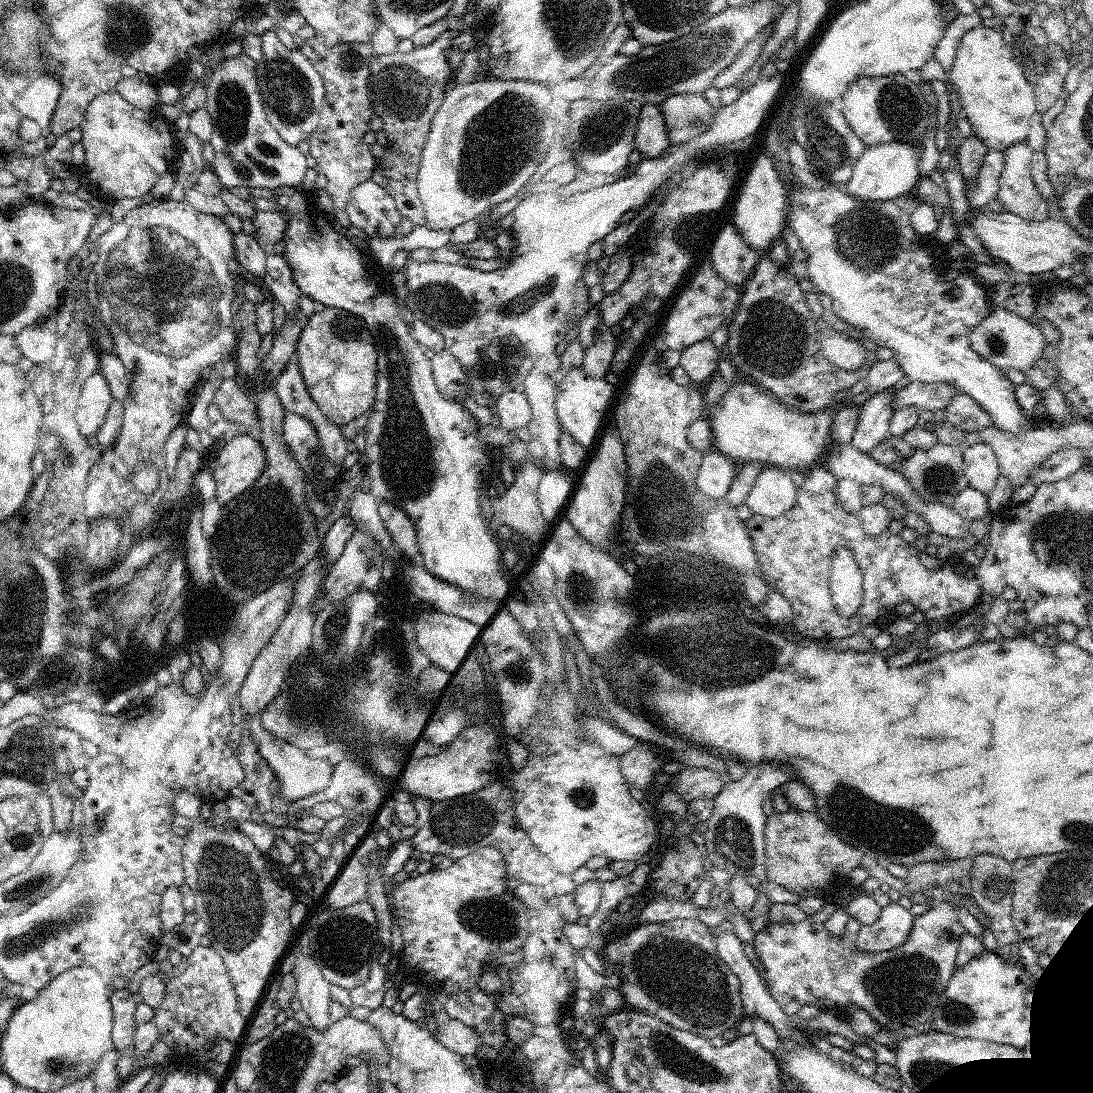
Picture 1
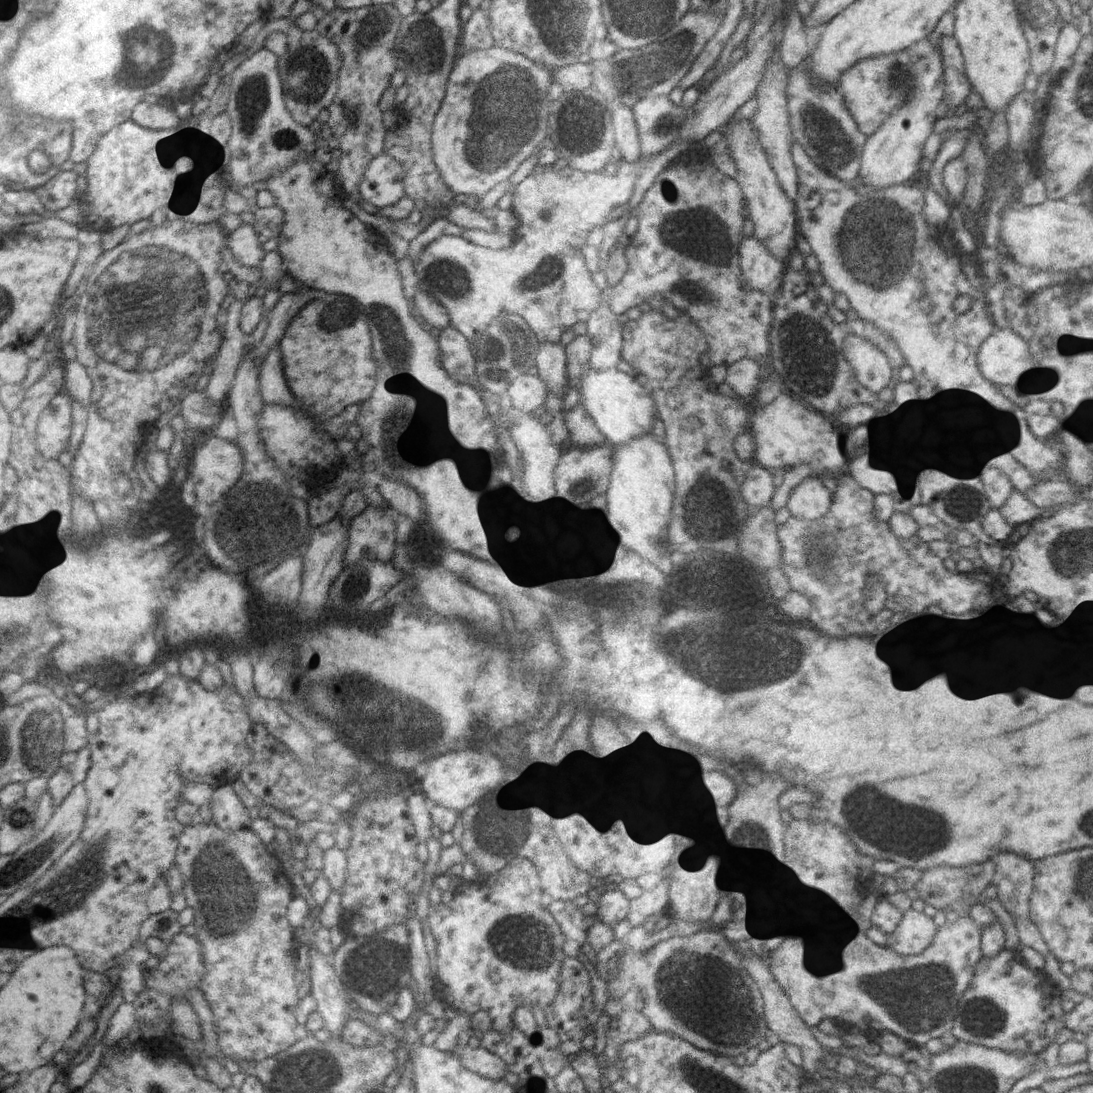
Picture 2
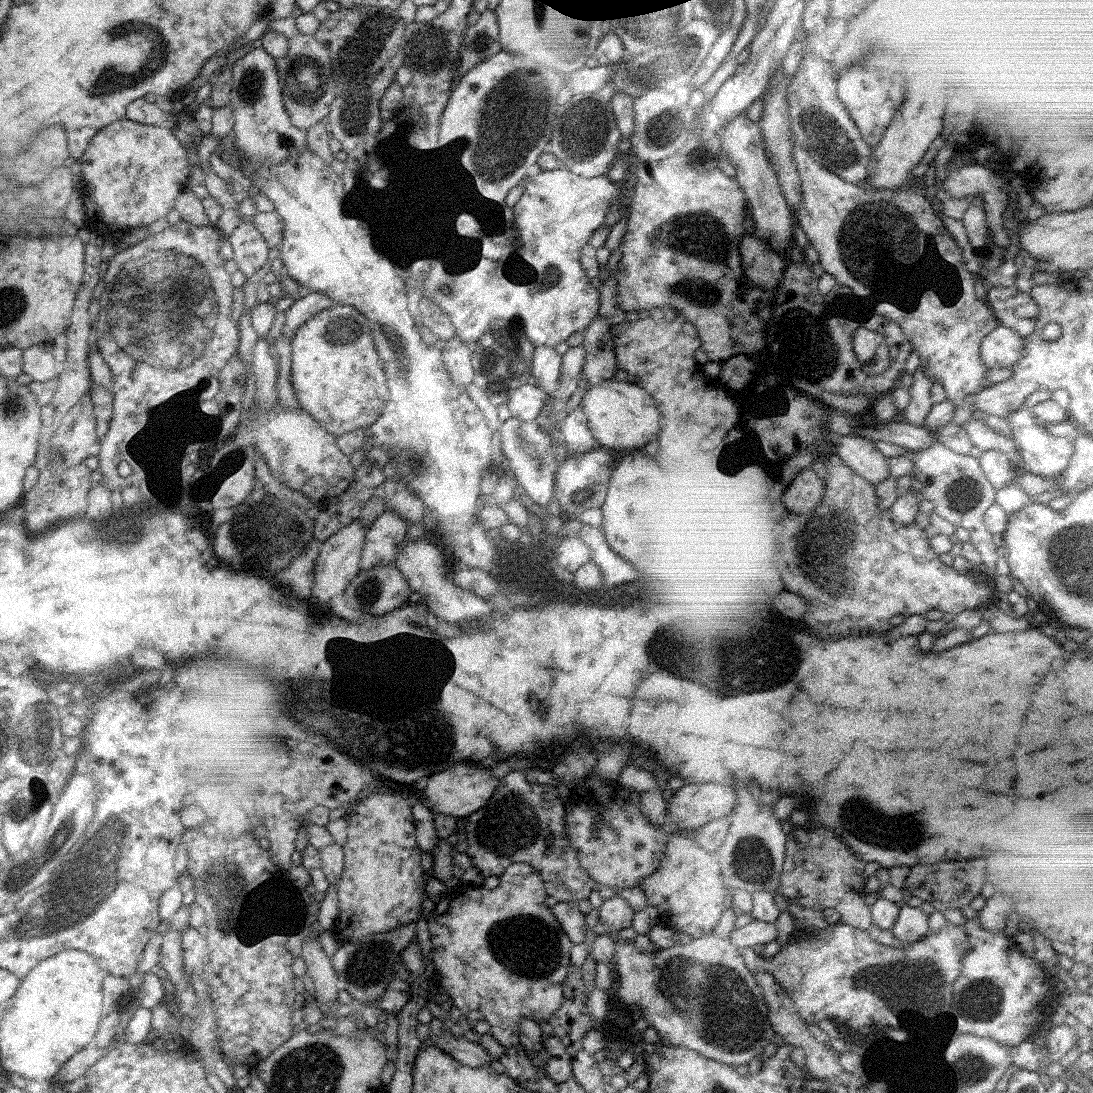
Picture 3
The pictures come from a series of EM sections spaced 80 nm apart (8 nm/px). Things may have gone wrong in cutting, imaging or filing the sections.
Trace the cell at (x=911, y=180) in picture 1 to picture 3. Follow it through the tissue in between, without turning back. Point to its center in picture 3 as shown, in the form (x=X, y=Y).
(x=919, y=120)

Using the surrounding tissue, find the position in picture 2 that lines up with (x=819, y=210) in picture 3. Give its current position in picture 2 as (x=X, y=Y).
(x=818, y=206)

